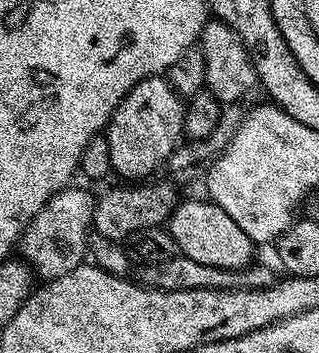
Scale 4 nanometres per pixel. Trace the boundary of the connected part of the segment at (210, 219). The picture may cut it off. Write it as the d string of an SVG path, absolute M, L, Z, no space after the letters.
M197 198L178 201L168 220L167 229L179 253L196 260L198 264L211 264L215 268L242 270L244 266L250 265L254 261L255 244L247 232L243 232L243 228L239 228L239 224L235 224L235 220L231 220L223 208L211 200L204 201L200 202Z

